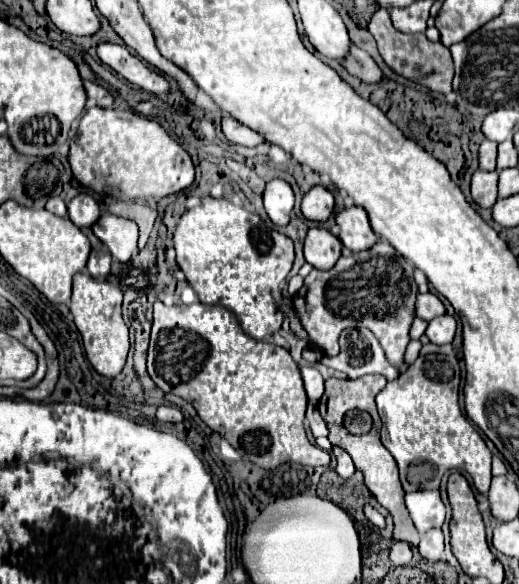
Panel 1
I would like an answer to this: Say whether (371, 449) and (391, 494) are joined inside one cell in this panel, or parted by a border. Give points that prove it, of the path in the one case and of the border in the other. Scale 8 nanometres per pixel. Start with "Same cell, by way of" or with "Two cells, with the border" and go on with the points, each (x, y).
Same cell, by way of (383, 469)

